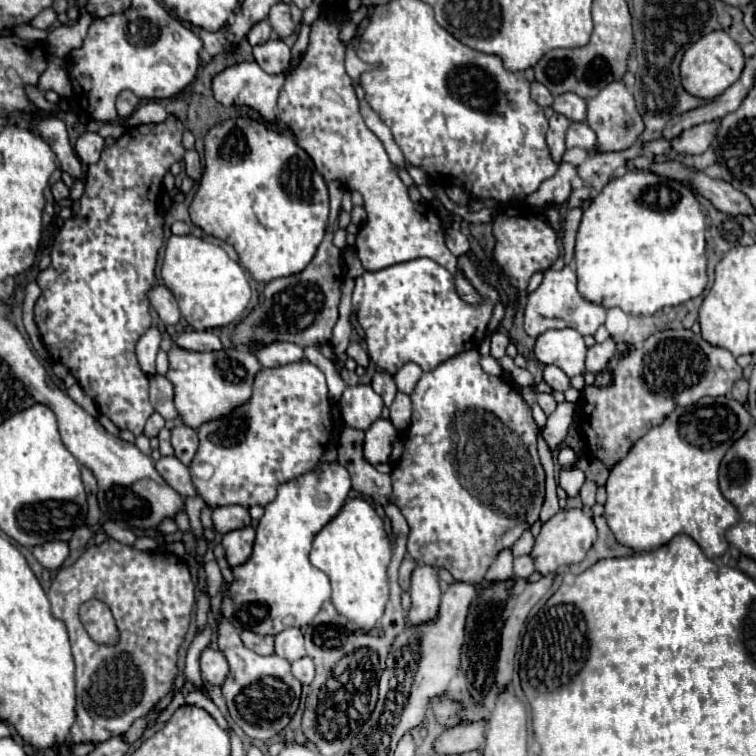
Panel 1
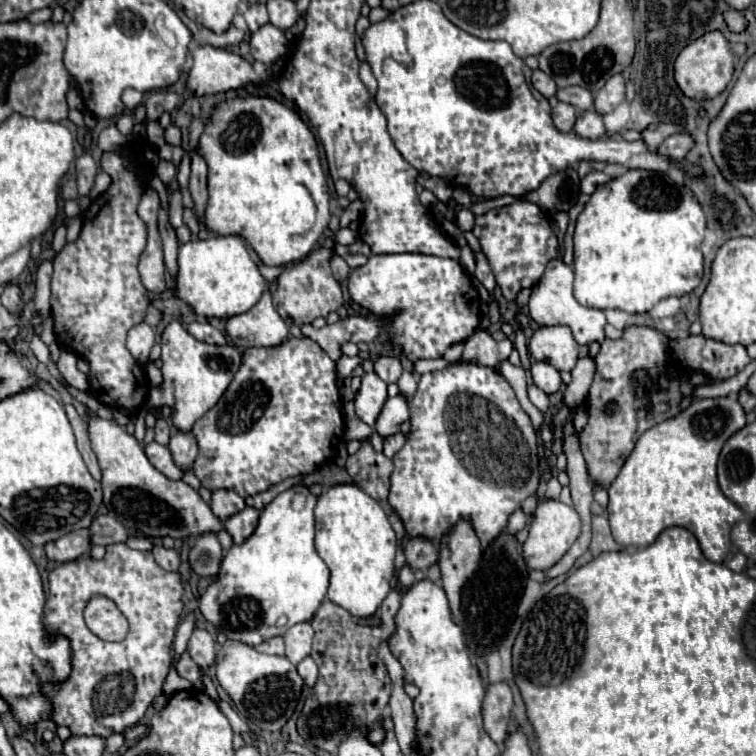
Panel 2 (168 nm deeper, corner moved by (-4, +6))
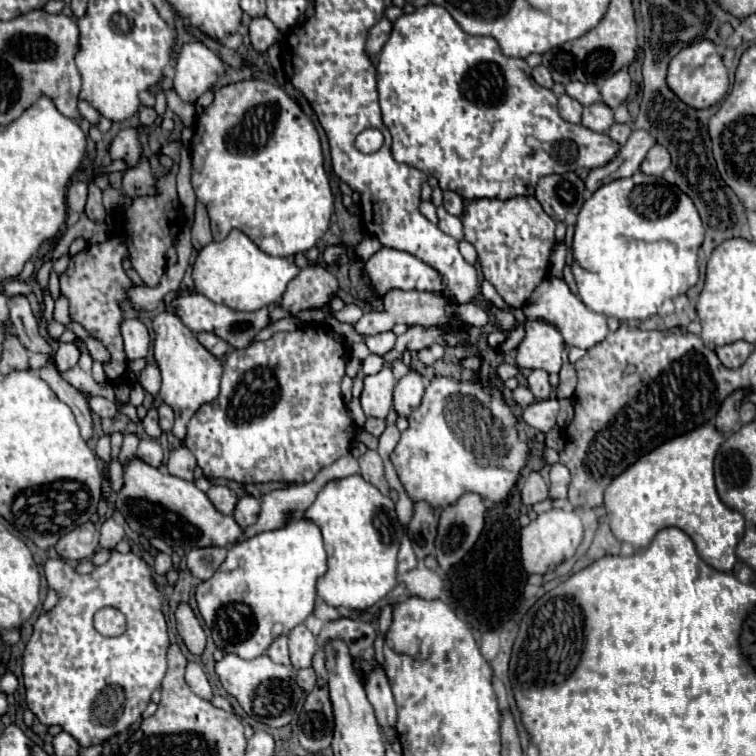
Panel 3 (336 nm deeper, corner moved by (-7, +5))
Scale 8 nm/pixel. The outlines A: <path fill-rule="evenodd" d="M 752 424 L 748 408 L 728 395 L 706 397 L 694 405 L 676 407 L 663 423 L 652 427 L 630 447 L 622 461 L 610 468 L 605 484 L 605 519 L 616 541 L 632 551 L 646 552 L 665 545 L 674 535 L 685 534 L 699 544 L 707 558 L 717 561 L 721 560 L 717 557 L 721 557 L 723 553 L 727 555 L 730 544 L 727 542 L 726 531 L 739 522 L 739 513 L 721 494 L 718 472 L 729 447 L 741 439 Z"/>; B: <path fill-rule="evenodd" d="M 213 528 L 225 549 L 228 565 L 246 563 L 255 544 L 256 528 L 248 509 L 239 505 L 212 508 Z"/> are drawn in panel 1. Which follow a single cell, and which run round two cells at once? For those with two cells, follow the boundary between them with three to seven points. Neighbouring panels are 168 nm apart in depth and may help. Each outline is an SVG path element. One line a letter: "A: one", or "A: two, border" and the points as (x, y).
A: one
B: two, border (253, 523), (229, 530), (221, 536)

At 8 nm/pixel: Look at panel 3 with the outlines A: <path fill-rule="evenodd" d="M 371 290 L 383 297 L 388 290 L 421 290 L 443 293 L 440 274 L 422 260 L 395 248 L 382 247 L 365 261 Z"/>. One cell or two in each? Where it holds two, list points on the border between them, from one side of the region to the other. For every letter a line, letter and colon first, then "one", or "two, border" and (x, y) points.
A: one

